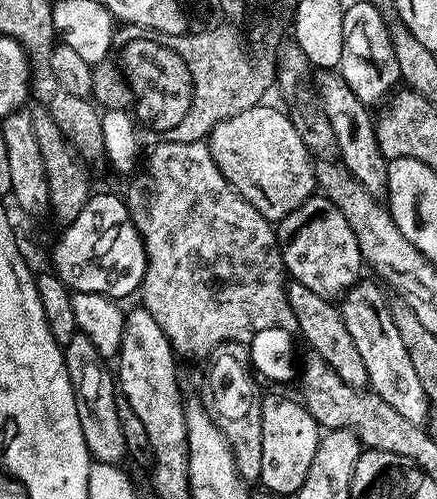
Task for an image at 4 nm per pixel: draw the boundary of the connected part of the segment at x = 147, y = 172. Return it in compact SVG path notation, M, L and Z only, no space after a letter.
M205 141L200 142L159 142L156 145L151 147L152 152L149 154L147 160L143 161L143 164L139 167L139 170L133 175L134 180L131 182L128 188L128 194L124 196L124 201L126 206L129 208L129 216L133 220L133 224L137 231L141 234L142 243L145 246L145 256L146 256L146 268L145 268L145 276L142 281L142 285L139 286L138 296L141 296L142 302L141 305L143 309L150 312L152 318L156 320L156 324L160 325L162 331L164 331L165 335L168 336L170 347L179 357L186 358L203 358L207 359L209 355L213 353L213 350L221 346L225 342L238 342L242 345L249 345L249 342L256 336L257 332L261 332L267 328L284 328L284 330L288 330L290 332L297 333L298 331L298 321L296 320L296 314L292 312L291 305L288 303L288 298L286 297L286 273L285 266L282 262L282 252L278 246L278 238L277 231L274 229L273 223L267 221L259 212L255 210L248 202L246 202L239 194L234 191L231 184L224 178L222 172L220 172L218 166L216 166L216 162L214 162L211 153L209 152L209 148Z

